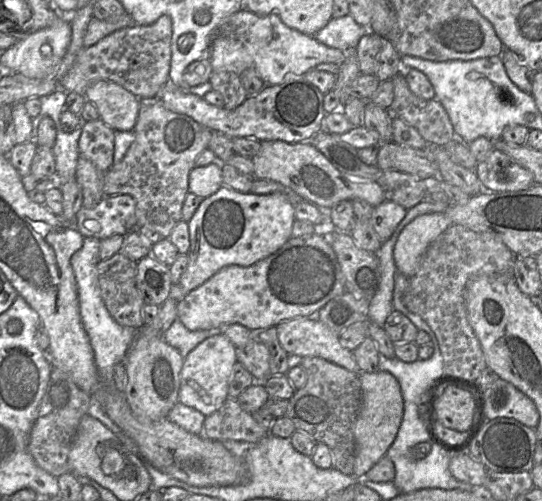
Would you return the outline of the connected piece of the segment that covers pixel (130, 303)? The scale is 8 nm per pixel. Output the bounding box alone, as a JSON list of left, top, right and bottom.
[97,253,144,329]

